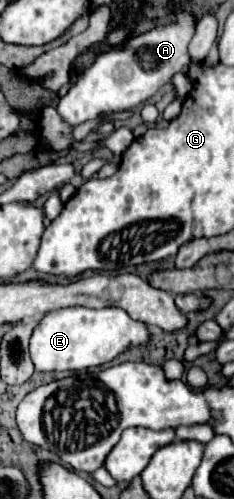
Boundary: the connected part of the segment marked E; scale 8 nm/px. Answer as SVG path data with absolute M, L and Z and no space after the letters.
M62 308L48 312L40 320L30 338L30 356L38 372L86 370L116 360L130 346L144 346L148 342L148 326L132 320L122 308Z

